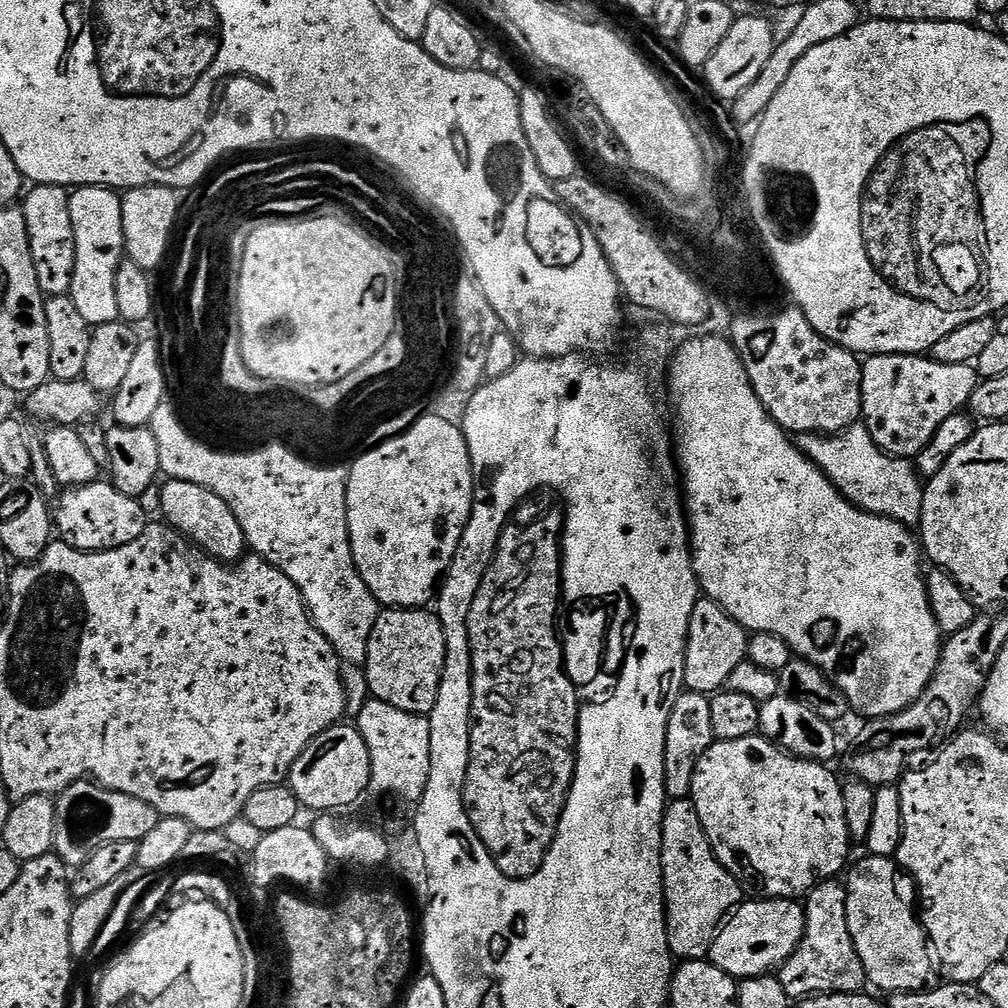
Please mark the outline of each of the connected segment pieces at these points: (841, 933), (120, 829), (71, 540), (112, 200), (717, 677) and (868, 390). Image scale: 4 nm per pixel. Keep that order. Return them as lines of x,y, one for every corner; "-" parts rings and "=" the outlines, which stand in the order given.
833,878
823,880
807,895
804,937
791,958
778,969
778,978
793,1001
827,992
858,992
865,987
862,958
858,958
858,950
854,950
854,938
850,938
850,926
846,922
847,893
847,887
=
88,778
71,784
65,792
55,797
55,801
54,852
72,870
80,868
94,853
102,850
102,846
110,846
110,842
144,840
162,818
160,812
150,806
150,802
103,788
=
97,482
70,488
59,493
54,504
54,528
59,539
80,552
109,552
112,548
126,546
126,542
134,542
138,534
148,529
150,517
144,513
141,501
135,496
122,494
111,482
=
86,186
85,188
75,189
74,194
69,195
70,202
70,222
74,226
74,242
76,243
76,257
74,258
74,276
72,278
71,297
74,306
78,306
78,311
82,313
82,318
86,318
86,322
90,325
109,324
120,319
118,314
118,301
114,295
114,278
116,277
116,268
123,264
126,259
124,251
124,231
122,230
122,196
119,191
110,188
99,188
98,186
=
702,598
690,614
690,630
686,638
686,666
684,686
690,692
715,694
727,685
730,674
740,663
748,659
749,633
718,602
=
927,355
918,356
869,356
863,361
861,374
862,423
870,430
874,442
883,452
892,456
916,458
923,453
925,446
934,438
938,426
946,422
967,405
978,383
978,373
971,364
946,366

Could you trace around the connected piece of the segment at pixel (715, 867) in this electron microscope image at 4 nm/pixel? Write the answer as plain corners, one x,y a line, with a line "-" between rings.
691,799
672,800
664,809
662,822
662,874
664,875
664,912
668,915
668,951
677,961
703,960
712,948
717,932
725,920
740,907
742,903
742,885
724,869
722,862
714,854
710,842
706,838
706,830
702,830
702,822
698,818
698,810

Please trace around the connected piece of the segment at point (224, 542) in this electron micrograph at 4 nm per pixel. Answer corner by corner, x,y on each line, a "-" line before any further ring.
169,480
164,482
160,492
160,508
164,514
163,519
176,531
189,539
201,549
205,555
221,563
237,563
247,551
245,535
226,502
218,495
205,487
197,486
192,482

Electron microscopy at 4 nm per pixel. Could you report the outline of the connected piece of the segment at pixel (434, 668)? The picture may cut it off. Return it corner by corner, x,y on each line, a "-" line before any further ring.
384,608
374,622
374,630
370,634
370,646
366,650
366,662
362,672
368,679
368,688
373,697
390,706
398,706
398,710
406,710
410,714
428,716
434,710
440,693
440,683
444,673
444,663
448,657
444,627
435,611
423,608

